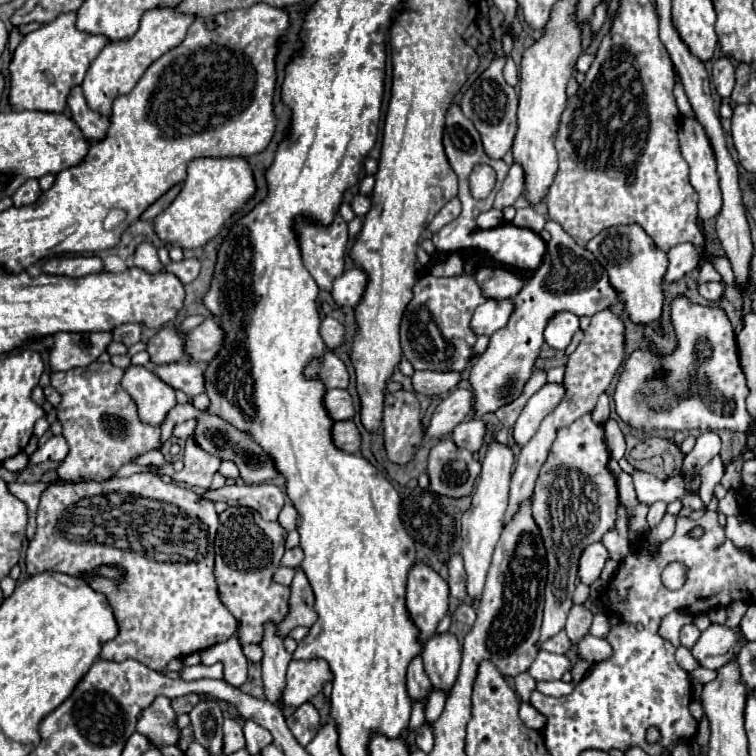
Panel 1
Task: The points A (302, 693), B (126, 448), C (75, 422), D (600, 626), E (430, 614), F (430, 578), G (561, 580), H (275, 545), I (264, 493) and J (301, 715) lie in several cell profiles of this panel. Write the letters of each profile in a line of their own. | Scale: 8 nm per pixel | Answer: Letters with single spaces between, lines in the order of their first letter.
A
B C
D
E F
G
H
I
J

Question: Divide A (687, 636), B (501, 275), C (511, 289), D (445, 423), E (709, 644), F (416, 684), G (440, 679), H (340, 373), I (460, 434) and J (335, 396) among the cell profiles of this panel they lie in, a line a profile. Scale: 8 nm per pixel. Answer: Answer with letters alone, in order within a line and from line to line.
A
B C
D
E
F
G
H
I
J

